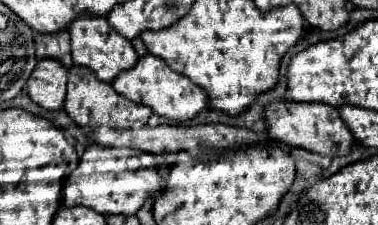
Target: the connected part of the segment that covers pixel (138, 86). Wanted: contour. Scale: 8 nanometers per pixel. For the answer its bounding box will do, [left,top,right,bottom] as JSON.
[112,54,208,122]

